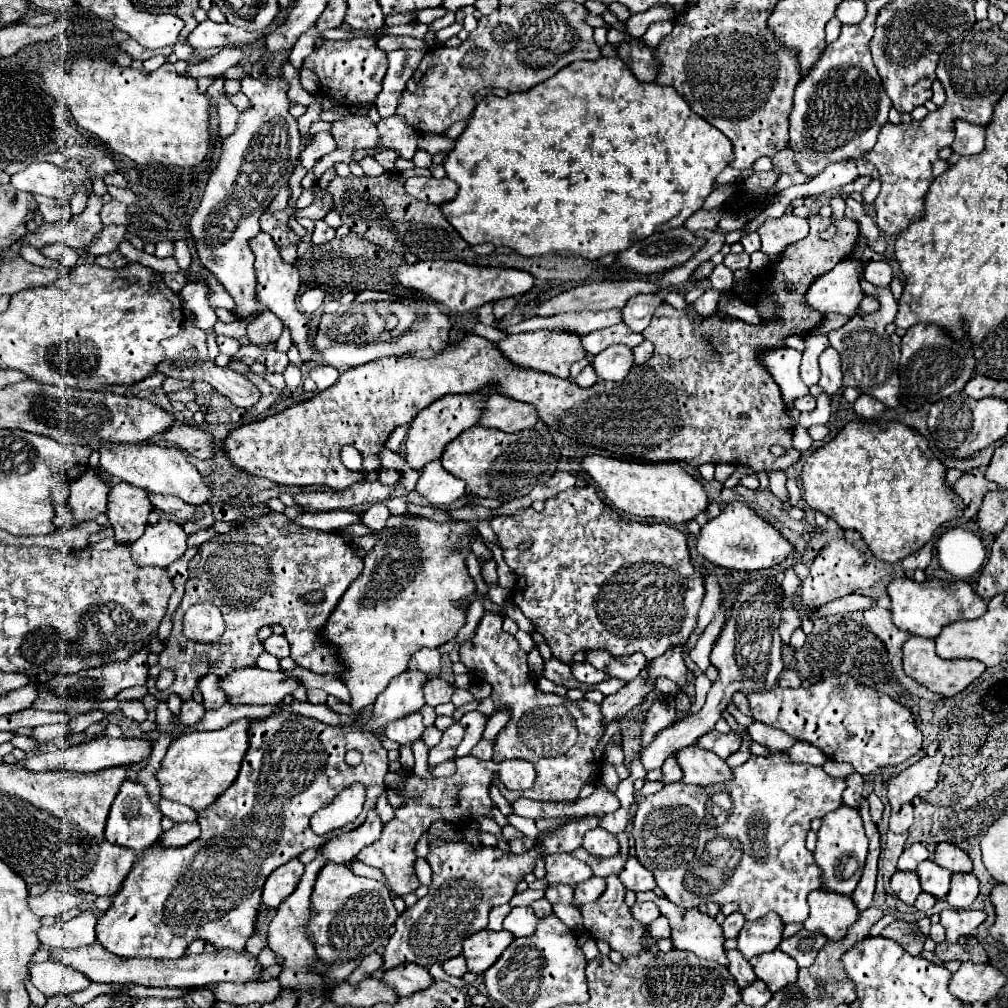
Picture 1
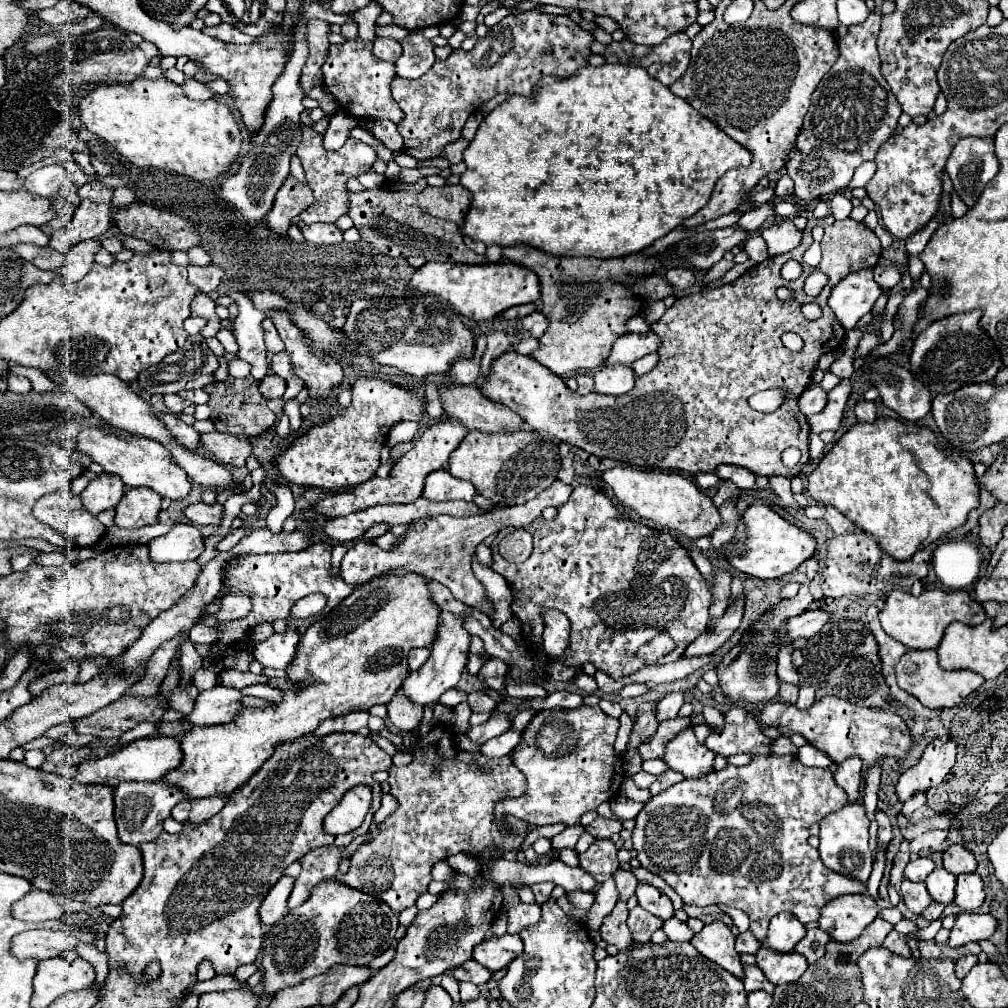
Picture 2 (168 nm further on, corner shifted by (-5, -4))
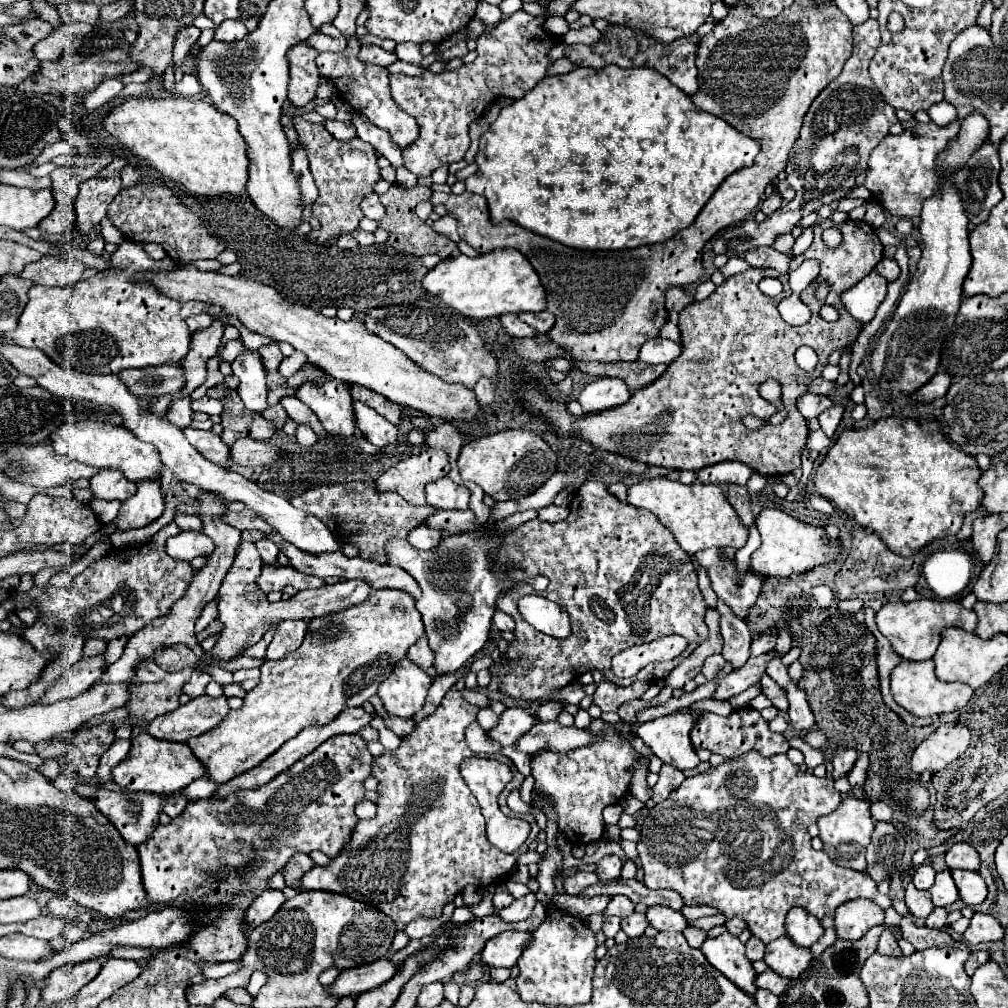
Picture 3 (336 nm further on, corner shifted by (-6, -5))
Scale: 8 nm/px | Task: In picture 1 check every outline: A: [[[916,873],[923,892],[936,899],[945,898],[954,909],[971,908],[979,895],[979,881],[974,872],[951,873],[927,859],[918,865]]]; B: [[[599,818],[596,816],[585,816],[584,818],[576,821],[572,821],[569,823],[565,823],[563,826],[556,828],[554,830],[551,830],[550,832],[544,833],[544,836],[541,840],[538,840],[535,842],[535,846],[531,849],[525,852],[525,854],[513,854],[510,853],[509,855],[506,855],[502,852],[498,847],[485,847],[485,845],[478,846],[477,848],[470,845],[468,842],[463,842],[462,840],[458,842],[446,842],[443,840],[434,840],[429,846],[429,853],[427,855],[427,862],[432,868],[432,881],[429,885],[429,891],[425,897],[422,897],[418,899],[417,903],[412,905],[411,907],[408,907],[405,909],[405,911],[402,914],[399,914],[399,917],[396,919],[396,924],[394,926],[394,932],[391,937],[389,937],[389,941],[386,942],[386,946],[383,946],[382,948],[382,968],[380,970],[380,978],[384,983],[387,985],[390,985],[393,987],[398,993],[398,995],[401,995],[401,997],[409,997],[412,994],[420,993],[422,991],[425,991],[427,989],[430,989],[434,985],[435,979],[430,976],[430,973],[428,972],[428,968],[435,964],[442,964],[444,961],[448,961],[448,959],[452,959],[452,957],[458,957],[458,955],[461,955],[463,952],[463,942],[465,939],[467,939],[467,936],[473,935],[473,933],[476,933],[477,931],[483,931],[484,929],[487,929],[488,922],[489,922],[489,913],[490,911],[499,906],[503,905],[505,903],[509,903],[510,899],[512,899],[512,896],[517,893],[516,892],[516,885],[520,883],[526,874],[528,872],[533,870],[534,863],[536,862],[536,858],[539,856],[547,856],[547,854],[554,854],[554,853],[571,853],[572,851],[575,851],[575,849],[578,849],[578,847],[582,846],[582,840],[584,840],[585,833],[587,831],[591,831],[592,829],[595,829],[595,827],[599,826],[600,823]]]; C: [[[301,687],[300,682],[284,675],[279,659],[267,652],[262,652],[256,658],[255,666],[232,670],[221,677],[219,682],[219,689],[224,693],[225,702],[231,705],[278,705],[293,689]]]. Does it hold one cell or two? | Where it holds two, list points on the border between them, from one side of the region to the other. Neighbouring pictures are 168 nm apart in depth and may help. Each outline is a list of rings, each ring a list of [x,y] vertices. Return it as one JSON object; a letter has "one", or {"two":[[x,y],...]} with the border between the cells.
{"A":{"two":[[953,873],[950,876],[949,888],[945,898]]},"B":{"two":[[427,968],[414,962],[404,962],[380,973]]},"C":{"two":[[254,666],[265,670],[280,670]]}}

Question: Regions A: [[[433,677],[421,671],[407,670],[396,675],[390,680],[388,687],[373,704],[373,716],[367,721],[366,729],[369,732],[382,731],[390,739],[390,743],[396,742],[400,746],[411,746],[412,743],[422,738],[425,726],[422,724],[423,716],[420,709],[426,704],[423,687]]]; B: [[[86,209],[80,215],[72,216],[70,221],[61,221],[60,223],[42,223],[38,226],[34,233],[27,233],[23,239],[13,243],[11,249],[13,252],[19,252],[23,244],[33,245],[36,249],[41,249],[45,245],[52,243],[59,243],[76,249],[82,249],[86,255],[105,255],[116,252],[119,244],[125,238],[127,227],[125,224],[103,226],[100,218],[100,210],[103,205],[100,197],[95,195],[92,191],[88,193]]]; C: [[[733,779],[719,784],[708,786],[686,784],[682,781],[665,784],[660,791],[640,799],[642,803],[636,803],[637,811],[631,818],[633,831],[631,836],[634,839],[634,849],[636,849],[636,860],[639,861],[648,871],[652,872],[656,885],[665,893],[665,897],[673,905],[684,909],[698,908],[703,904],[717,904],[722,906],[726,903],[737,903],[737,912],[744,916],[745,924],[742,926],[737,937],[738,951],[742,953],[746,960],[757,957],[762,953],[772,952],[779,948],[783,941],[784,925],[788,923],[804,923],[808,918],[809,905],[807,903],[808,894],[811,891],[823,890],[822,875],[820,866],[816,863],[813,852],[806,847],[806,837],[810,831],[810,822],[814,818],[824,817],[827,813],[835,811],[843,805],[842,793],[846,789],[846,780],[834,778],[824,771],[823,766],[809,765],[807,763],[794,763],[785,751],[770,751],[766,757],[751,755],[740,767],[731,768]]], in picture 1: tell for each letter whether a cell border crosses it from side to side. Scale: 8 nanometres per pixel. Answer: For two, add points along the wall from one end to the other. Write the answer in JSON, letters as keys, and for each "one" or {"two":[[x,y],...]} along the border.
{"A":{"two":[[419,711],[410,712],[393,720],[385,728],[385,731]]},"B":{"two":[[103,226],[94,238],[83,250]]},"C":{"two":[[745,922],[759,918],[772,911],[785,923]]}}

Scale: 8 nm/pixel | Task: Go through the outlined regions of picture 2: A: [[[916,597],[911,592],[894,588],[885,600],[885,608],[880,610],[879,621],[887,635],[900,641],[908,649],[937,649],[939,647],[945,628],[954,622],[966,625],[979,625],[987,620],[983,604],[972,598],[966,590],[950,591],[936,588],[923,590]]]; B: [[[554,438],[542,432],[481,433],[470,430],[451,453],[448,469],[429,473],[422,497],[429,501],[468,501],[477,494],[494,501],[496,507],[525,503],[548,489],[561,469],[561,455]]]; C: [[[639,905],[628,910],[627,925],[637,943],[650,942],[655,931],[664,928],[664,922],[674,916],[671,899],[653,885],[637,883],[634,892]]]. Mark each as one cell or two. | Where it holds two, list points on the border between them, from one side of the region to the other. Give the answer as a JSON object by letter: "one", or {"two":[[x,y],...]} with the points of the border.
{"A":"one","B":{"two":[[448,469],[454,476],[468,480],[476,492]]},"C":{"two":[[638,905],[651,913],[664,921]]}}

